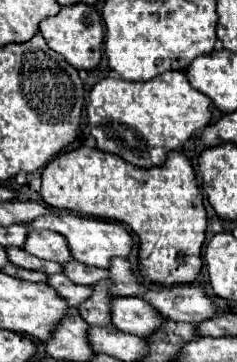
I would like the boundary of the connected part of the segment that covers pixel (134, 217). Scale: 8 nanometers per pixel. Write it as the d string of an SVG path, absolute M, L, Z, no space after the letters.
M80 146L58 154L58 158L46 164L40 194L56 210L72 210L130 226L140 246L144 246L144 262L138 262L144 280L164 286L198 280L208 216L194 168L184 154L170 152L164 166L142 170L112 154Z

